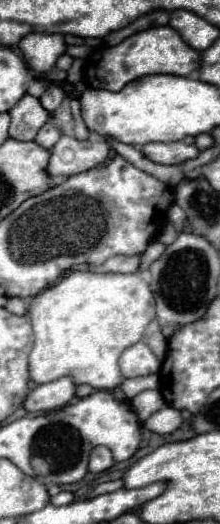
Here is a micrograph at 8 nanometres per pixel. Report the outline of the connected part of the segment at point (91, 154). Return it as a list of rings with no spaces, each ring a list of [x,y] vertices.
[[[61,136],[51,148],[51,162],[47,172],[55,178],[73,176],[103,164],[109,158],[111,144],[105,138],[91,136],[87,140],[77,140],[71,136]]]

